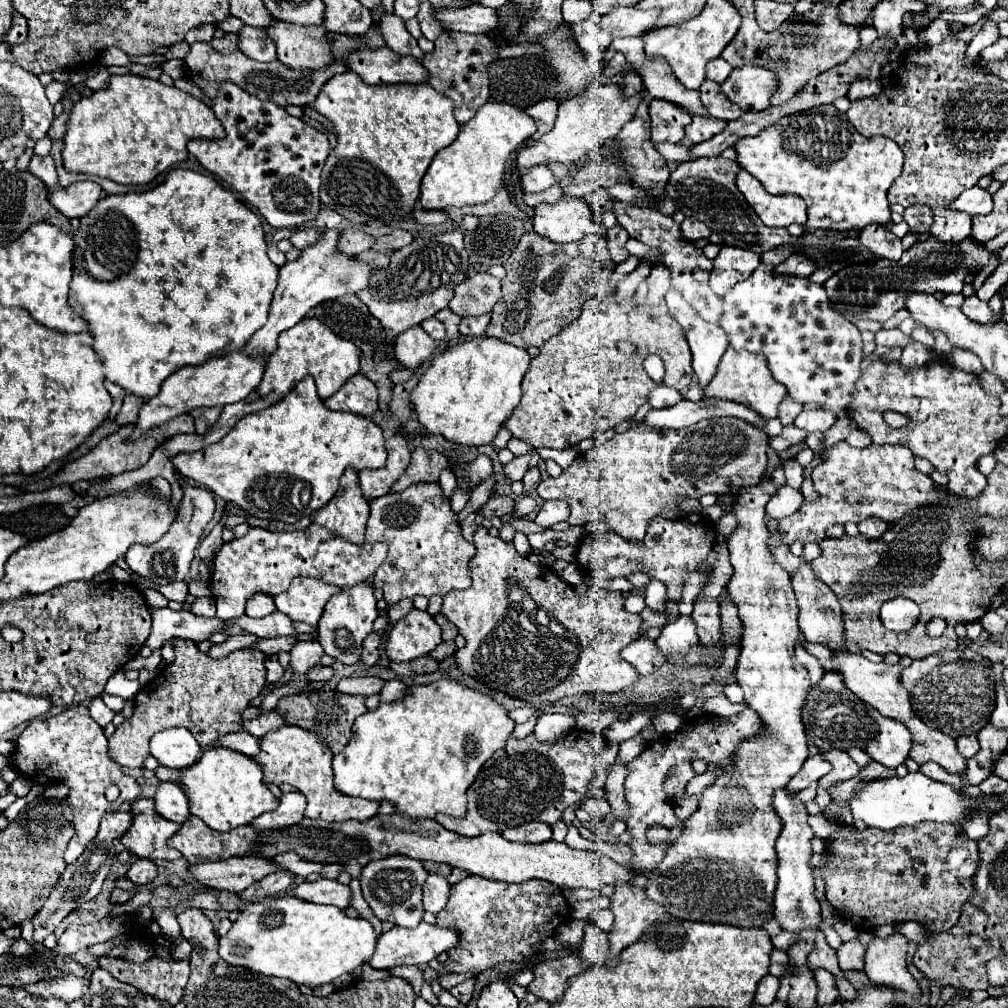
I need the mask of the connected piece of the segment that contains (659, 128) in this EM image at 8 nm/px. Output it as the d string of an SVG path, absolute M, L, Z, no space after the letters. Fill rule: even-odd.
M649 101L651 117L651 141L669 141L679 143L685 137L683 127L693 119L685 109L679 109L667 101Z

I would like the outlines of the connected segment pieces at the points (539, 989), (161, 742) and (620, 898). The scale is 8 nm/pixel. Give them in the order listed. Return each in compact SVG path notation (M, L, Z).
M579 953L541 961L533 967L535 979L531 981L531 985L527 989L539 999L557 1003L557 1001L561 1001L561 997L569 985L569 979L573 975L585 973L587 967L591 967L591 965L587 961L583 961Z
M173 727L151 737L151 755L165 767L187 769L187 765L195 765L195 761L199 761L203 749L187 729Z
M629 883L615 885L609 909L615 915L615 923L607 935L609 953L605 965L615 967L619 963L621 951L631 943L639 941L645 935L645 931L665 915L665 911L655 901L649 901L641 887Z

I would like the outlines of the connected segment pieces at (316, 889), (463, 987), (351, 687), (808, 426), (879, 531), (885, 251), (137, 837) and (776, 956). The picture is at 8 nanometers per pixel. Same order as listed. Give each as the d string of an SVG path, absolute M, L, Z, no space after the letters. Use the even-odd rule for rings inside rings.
M319 879L313 883L301 883L293 889L293 895L311 901L311 903L323 903L323 905L335 905L339 909L347 909L351 903L351 889L349 885L343 885L335 879Z
M473 977L473 979L467 979L467 981L463 981L463 983L455 985L455 987L451 987L449 991L451 991L451 995L457 997L461 1003L467 1003L467 1001L471 999L471 995L473 995L473 987L475 987L475 977Z
M349 677L349 679L341 679L335 687L335 691L343 693L343 695L363 695L369 697L373 693L379 693L383 687L383 679L379 677Z
M805 409L799 413L799 417L795 419L795 427L805 429L805 431L821 431L825 433L831 425L835 423L835 415L827 413L827 411L819 411L819 409Z
M867 517L865 521L859 523L859 531L867 537L867 539L881 539L881 535L889 529L889 525L885 521L879 521L879 517Z
M867 225L867 229L859 233L859 243L877 257L885 257L891 261L899 261L903 253L901 239L883 225Z
M139 799L131 805L131 811L135 813L131 829L121 837L121 843L133 851L137 857L149 857L149 859L179 859L181 853L167 847L167 839L175 835L181 825L167 821L165 817L159 817L153 807L153 799Z
M775 949L775 951L771 953L769 973L775 975L775 977L783 977L783 975L787 975L787 973L791 973L791 971L793 971L793 967L789 965L789 955L787 955L787 951Z

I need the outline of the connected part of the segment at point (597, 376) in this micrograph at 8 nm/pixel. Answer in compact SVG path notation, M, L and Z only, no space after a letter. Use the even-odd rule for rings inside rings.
M615 264L615 271L609 277L611 293L607 297L593 297L599 303L597 309L593 299L589 299L583 305L583 313L577 321L567 325L561 333L547 339L543 347L539 347L539 355L531 361L531 367L521 383L523 387L521 403L517 405L513 415L503 423L503 427L507 427L513 433L513 437L527 441L533 449L541 447L567 449L591 437L595 431L613 429L623 419L633 417L637 409L649 399L649 393L657 385L667 385L671 389L677 389L679 393L685 393L693 377L693 367L691 367L691 349L687 349L683 329L679 329L679 323L667 313L665 303L649 305L646 296L643 304L635 305L633 295L628 293L616 295L619 283L627 275L618 275Z

